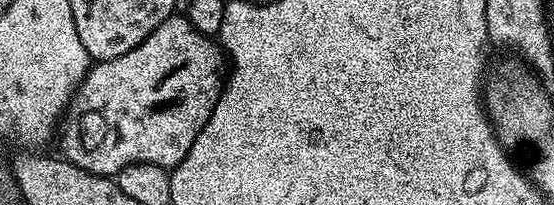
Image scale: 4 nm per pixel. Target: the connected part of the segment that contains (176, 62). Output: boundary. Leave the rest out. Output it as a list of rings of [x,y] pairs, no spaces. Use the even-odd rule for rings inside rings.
[[[173,16],[168,18],[162,24],[158,24],[158,28],[154,28],[154,32],[150,32],[150,36],[146,36],[146,40],[142,40],[142,44],[138,44],[138,48],[134,48],[114,60],[96,62],[89,69],[87,76],[80,81],[79,88],[72,95],[72,101],[69,102],[68,109],[63,115],[62,133],[59,135],[59,138],[61,137],[61,151],[59,150],[59,153],[67,161],[73,162],[79,170],[85,170],[91,174],[103,174],[105,176],[115,176],[119,170],[135,162],[149,162],[150,164],[158,164],[165,168],[174,167],[184,159],[186,152],[190,152],[190,144],[194,144],[194,140],[198,136],[198,132],[202,132],[206,120],[210,120],[210,112],[214,108],[214,104],[218,104],[220,94],[224,90],[225,81],[226,55],[223,49],[209,35],[195,30],[187,17],[180,16],[179,18],[179,16]]]

